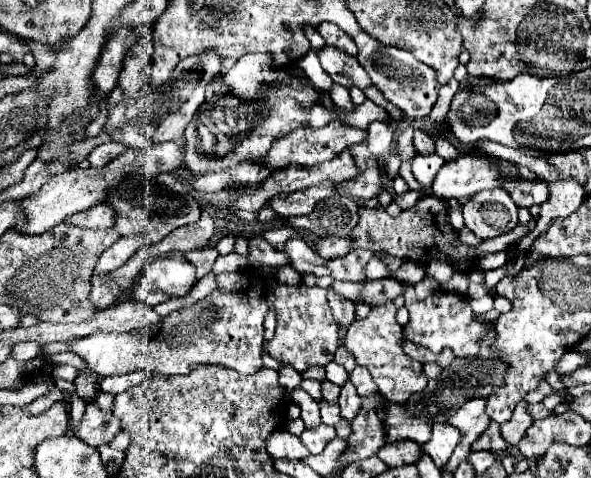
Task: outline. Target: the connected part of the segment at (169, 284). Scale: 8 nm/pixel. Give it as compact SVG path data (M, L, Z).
M184 257L154 259L144 265L144 275L148 275L170 297L186 295L198 281L194 265Z

